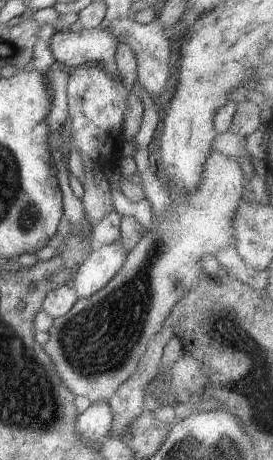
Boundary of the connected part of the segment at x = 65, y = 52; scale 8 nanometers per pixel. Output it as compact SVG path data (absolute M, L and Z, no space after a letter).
M99 26L77 32L55 32L49 39L56 65L65 70L89 61L103 61L104 67L111 69L111 73L117 73L114 55L119 44L109 29L101 29Z

